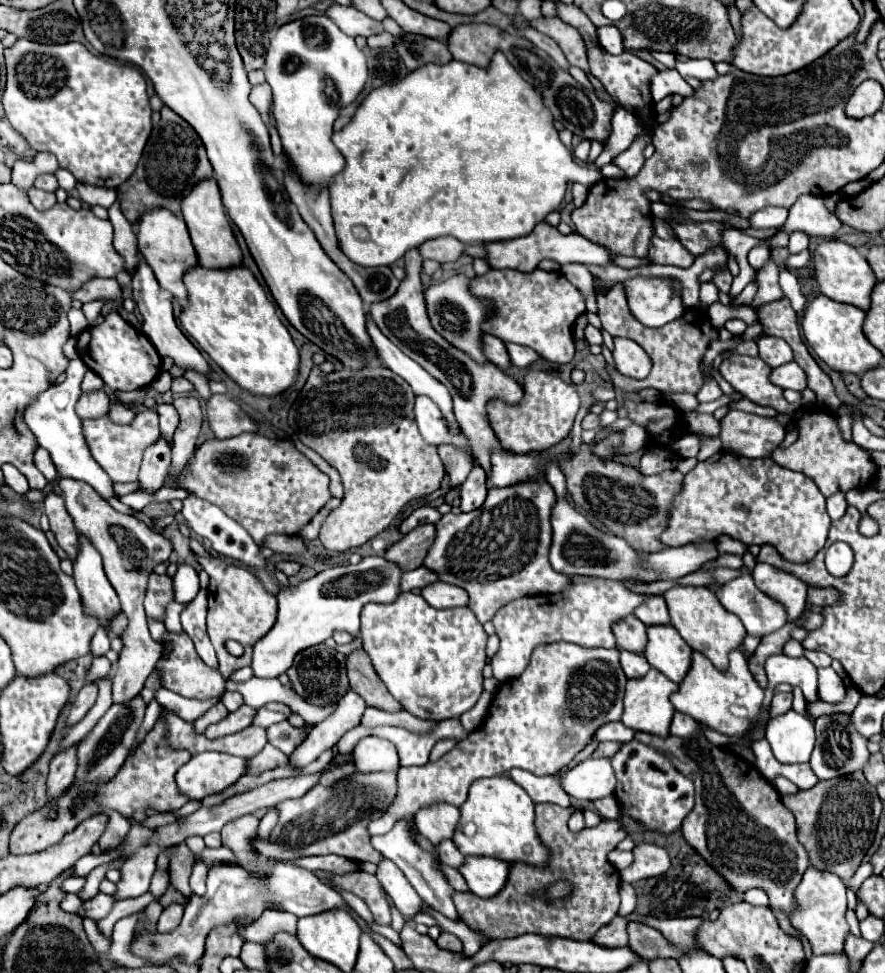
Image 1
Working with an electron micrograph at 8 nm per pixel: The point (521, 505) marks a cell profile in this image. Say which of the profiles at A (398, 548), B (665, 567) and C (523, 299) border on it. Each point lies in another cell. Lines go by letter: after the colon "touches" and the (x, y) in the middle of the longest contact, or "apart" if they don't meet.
A: touches (430, 545)
B: touches (550, 523)
C: apart

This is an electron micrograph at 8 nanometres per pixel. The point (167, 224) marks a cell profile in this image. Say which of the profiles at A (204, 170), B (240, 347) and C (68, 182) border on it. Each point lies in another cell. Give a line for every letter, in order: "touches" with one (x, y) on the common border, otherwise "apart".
A: touches (156, 207)
B: touches (184, 283)
C: apart

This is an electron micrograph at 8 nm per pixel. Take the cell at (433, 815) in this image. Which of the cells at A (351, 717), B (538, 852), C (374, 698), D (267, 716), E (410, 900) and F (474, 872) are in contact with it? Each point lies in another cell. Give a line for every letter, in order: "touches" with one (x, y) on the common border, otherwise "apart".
A: apart
B: touches (456, 823)
C: apart
D: apart
E: apart
F: apart

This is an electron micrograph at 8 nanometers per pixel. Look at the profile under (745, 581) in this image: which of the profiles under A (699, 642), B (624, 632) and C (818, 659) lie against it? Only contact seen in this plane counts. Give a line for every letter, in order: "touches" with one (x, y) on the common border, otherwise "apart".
A: touches (730, 612)
B: apart
C: apart

